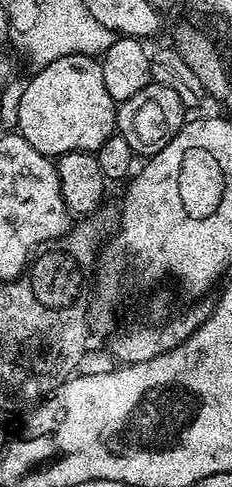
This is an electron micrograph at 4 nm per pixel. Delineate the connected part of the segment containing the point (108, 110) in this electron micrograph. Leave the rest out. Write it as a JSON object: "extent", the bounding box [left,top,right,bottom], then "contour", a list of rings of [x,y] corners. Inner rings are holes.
{"extent":[16,55,117,158],"contour":[[[82,55],[61,57],[57,61],[51,62],[50,65],[38,67],[33,73],[35,73],[33,77],[28,77],[28,84],[23,93],[23,98],[19,99],[18,124],[16,126],[16,131],[27,142],[31,142],[31,146],[35,146],[35,150],[39,150],[44,156],[50,158],[56,158],[63,154],[67,154],[68,152],[96,153],[97,148],[103,146],[103,142],[107,142],[109,136],[114,135],[115,125],[117,123],[117,110],[115,102],[111,98],[111,94],[107,94],[107,86],[103,86],[103,70],[101,69],[100,59]]]}

